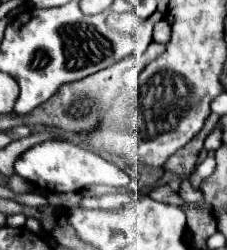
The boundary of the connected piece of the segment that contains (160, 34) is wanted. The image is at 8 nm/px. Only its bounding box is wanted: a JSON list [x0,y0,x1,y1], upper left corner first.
[154,19,170,43]

